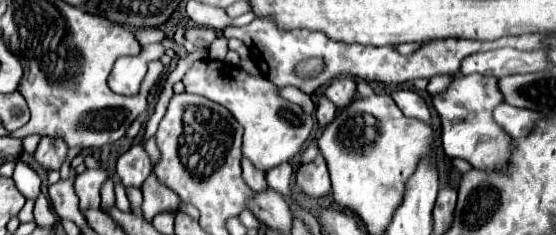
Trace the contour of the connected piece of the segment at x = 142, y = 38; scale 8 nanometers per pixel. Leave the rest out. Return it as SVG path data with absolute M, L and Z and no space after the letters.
M138 29L136 31L136 37L142 45L148 45L148 43L160 43L166 39L166 33L160 31L160 29Z

